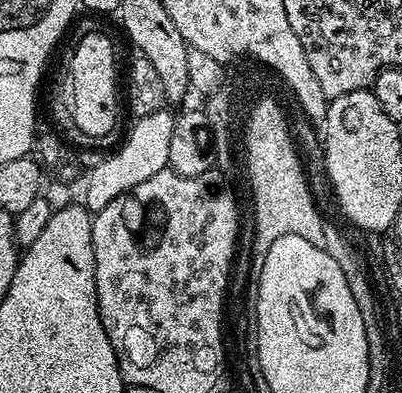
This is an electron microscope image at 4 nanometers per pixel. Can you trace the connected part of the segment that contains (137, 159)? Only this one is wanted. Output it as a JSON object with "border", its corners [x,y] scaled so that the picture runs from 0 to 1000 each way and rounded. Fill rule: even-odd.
{"border":[[[400,272],[388,288],[363,293],[326,310],[328,331],[318,351],[299,369],[291,389],[259,399],[229,430],[219,463],[209,471],[209,504],[204,519],[221,542],[236,547],[264,527],[294,496],[343,476],[343,466],[363,466],[373,445],[393,445],[393,435],[418,427],[418,397],[423,394],[423,333],[433,333],[435,295],[415,275]]]}

